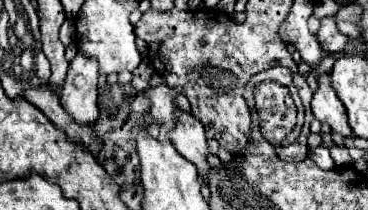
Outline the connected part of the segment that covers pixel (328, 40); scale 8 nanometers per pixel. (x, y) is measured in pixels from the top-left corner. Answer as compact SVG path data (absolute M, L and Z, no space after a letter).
M327 16L327 18L321 18L321 28L317 32L317 40L327 54L337 54L345 48L349 38L345 34L341 34L335 26L335 20L331 16Z

